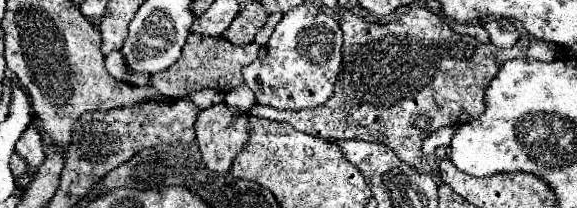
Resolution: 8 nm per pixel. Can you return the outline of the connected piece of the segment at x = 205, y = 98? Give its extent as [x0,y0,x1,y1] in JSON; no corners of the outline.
[188,89,224,109]

